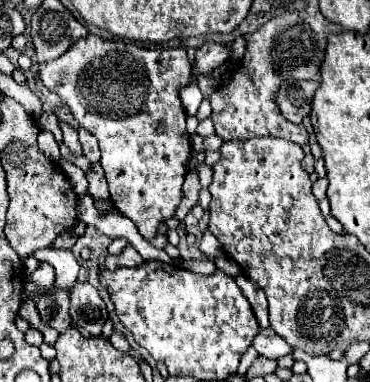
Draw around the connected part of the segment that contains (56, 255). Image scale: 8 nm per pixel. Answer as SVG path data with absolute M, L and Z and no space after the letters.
M45 248L36 250L32 255L39 261L45 261L54 266L56 280L52 286L72 288L76 284L76 276L78 276L80 266L78 266L72 250Z

